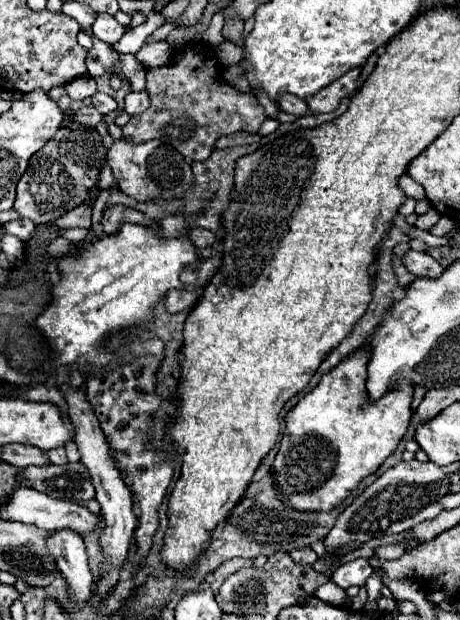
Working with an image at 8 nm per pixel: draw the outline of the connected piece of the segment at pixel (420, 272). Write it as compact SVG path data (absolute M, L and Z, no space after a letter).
M410 249L404 257L404 265L410 273L414 273L416 277L440 277L442 275L442 267L436 259L432 259L428 253L422 253L422 251L414 251Z

